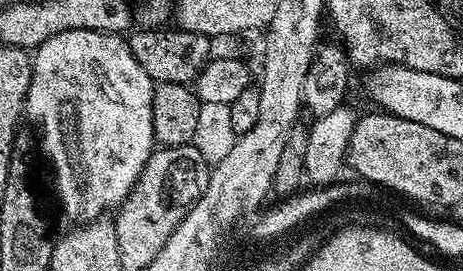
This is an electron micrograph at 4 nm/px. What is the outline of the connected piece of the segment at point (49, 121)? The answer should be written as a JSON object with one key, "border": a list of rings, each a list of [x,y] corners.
{"border":[[[72,30],[58,32],[57,35],[50,36],[44,43],[36,47],[31,55],[32,59],[32,79],[28,89],[28,98],[24,102],[24,114],[33,122],[40,126],[40,138],[38,134],[38,146],[44,149],[44,154],[48,157],[48,162],[52,165],[52,174],[56,177],[56,190],[60,193],[60,202],[64,205],[64,210],[73,218],[73,223],[88,224],[92,219],[107,215],[107,210],[115,211],[123,206],[128,198],[128,193],[136,186],[137,180],[144,165],[148,163],[148,157],[152,155],[156,133],[154,132],[154,120],[152,119],[152,92],[154,83],[150,76],[146,76],[146,68],[134,60],[132,49],[127,41],[119,33],[108,33],[96,30]]]}

